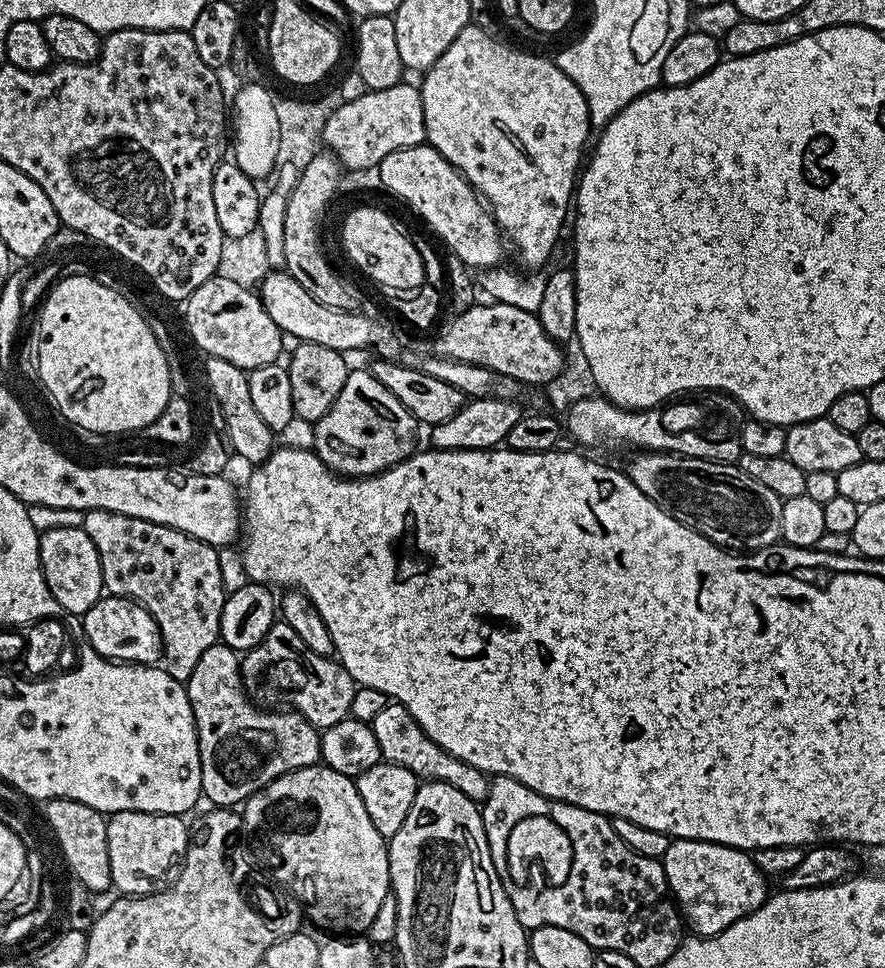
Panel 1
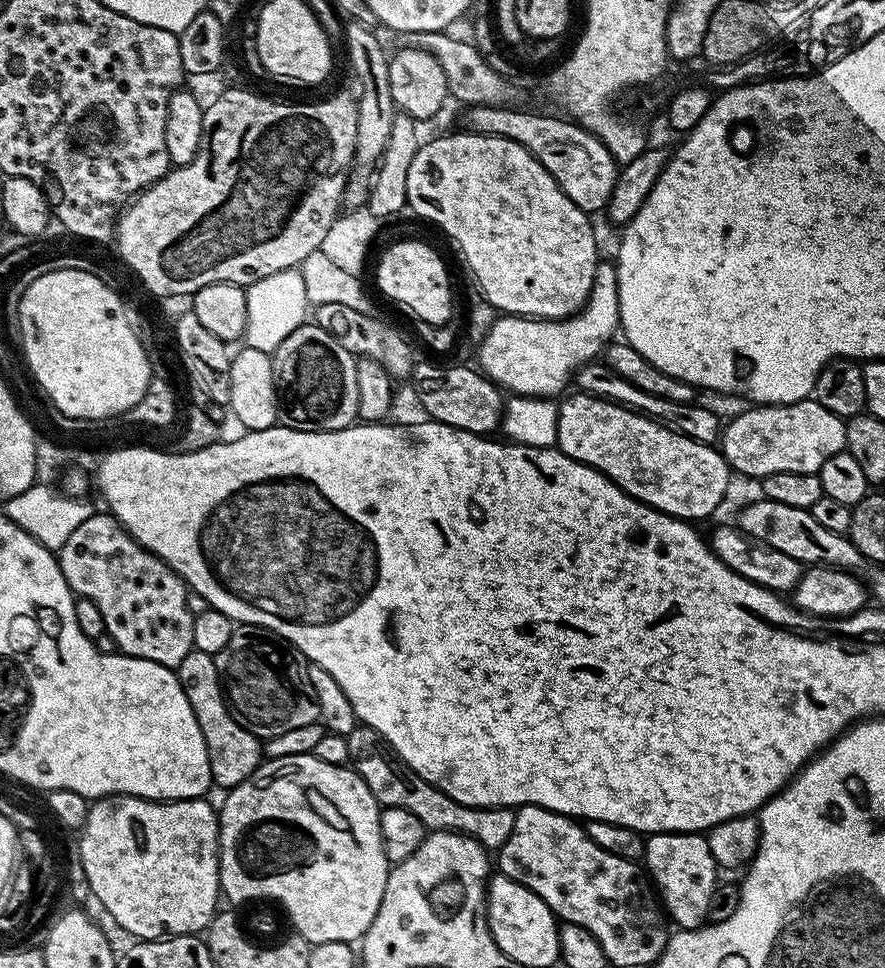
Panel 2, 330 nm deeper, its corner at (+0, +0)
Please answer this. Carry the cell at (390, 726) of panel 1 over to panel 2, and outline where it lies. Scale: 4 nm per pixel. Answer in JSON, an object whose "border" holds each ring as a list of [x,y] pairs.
{"border":[[[358,726],[348,735],[348,764],[366,782],[377,804],[386,808],[410,810],[420,819],[425,829],[434,832],[461,832],[473,836],[486,850],[499,850],[514,830],[516,808],[475,808],[459,804],[433,784],[428,784],[416,771],[408,767],[392,747],[373,728]]]}

